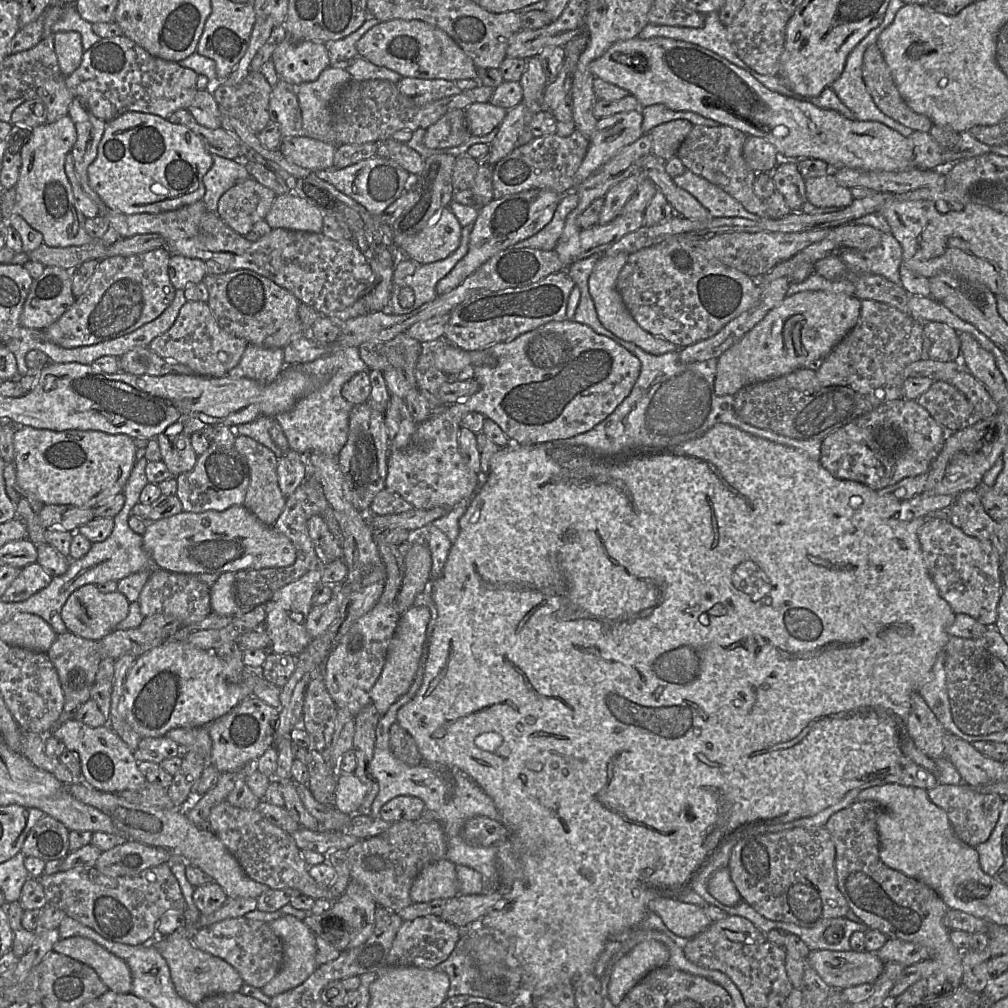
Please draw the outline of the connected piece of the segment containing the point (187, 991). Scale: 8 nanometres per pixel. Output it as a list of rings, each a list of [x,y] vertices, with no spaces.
[[[182,927],[171,935],[157,936],[155,947],[168,963],[178,995],[194,1005],[211,995],[238,992],[244,984],[241,975],[233,966],[195,947],[191,936],[182,932]]]

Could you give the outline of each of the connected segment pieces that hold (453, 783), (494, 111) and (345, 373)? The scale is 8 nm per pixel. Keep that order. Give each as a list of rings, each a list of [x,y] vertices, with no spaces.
[[[398,703],[379,718],[376,726],[374,755],[368,765],[368,771],[378,785],[378,793],[368,812],[369,816],[380,817],[384,804],[398,796],[415,796],[425,803],[425,812],[419,819],[433,819],[448,829],[452,836],[463,822],[474,816],[485,816],[500,821],[500,814],[492,799],[467,775],[459,771],[448,771],[435,768],[429,764],[410,766],[398,760],[390,750],[389,729],[397,723]]]
[[[475,102],[465,109],[465,120],[471,135],[485,135],[498,128],[508,109],[490,102]]]
[[[347,347],[312,362],[291,366],[308,373],[319,380],[319,387],[300,399],[288,412],[275,417],[288,440],[289,448],[300,454],[320,452],[338,455],[348,438],[349,415],[353,406],[341,396],[343,385],[355,374],[369,371],[368,365],[360,358],[358,348]]]

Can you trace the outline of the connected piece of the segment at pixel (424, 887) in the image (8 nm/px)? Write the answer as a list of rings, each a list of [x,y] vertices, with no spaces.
[[[442,859],[425,866],[410,889],[413,902],[454,898],[459,894],[455,863]]]

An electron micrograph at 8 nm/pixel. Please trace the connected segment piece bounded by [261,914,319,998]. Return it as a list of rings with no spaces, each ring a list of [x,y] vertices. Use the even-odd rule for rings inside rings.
[[[285,914],[269,923],[284,948],[283,966],[261,990],[272,998],[302,984],[319,966],[315,960],[316,935],[293,915]]]

